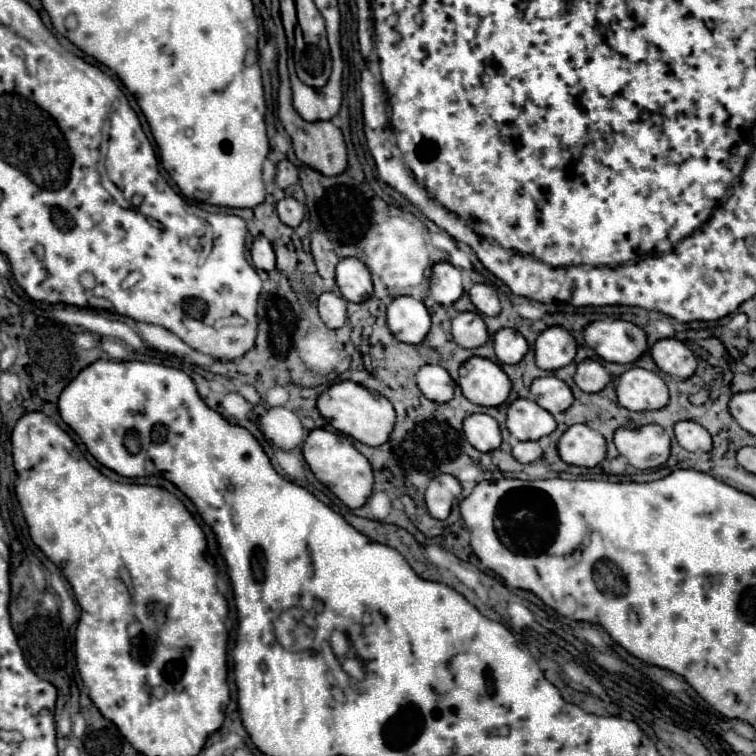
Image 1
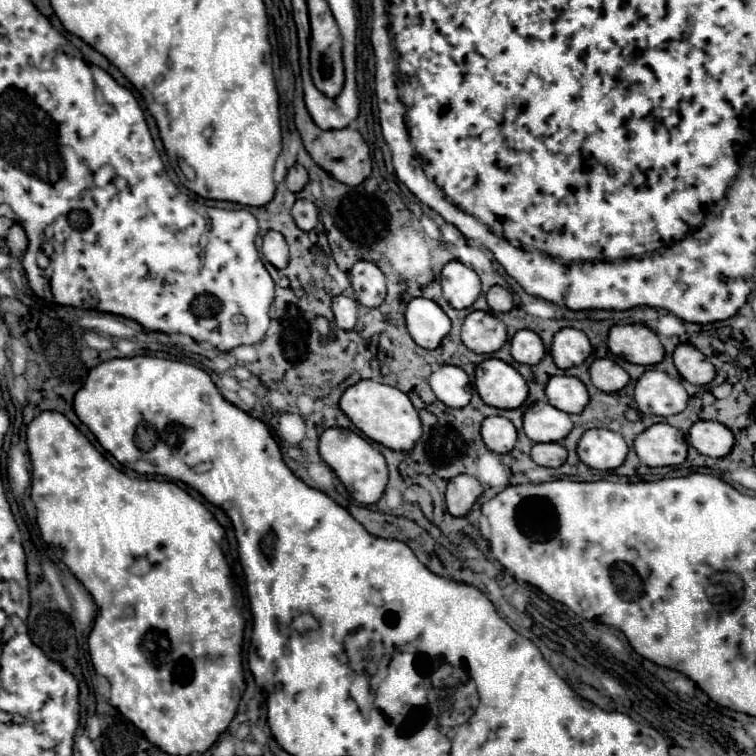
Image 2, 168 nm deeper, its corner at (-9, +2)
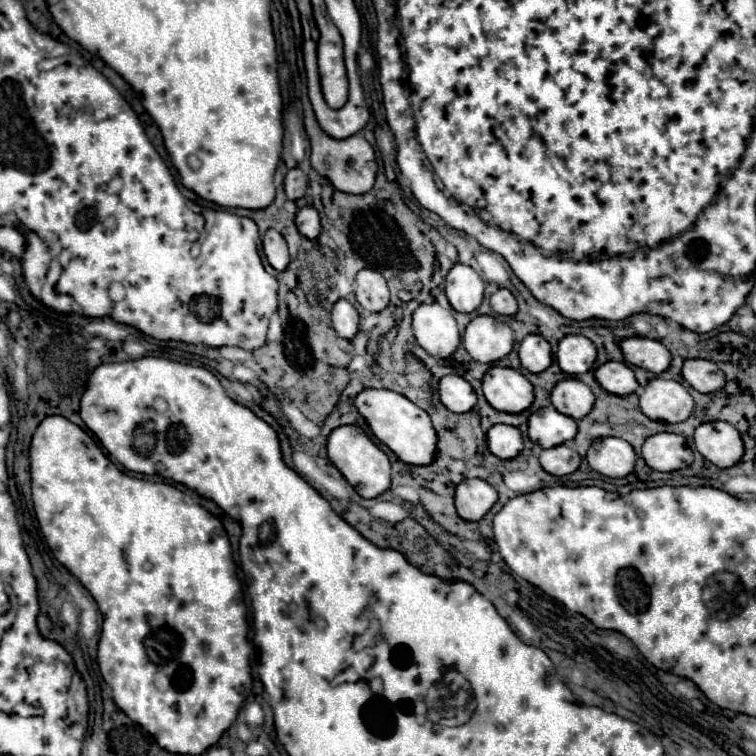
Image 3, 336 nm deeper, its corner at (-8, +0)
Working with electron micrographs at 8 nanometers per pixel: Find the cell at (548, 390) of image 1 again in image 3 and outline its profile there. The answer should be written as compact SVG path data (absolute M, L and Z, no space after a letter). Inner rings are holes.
M576 377L564 379L560 381L554 391L552 391L552 405L572 417L572 419L582 419L590 413L592 405L594 405L594 393L590 391L590 387L586 383L582 383Z

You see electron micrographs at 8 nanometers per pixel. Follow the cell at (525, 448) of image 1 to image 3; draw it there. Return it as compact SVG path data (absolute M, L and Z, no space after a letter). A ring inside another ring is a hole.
M558 445L552 449L544 449L540 455L540 463L542 463L544 471L548 471L550 475L562 477L562 475L574 473L580 467L582 457L572 447Z

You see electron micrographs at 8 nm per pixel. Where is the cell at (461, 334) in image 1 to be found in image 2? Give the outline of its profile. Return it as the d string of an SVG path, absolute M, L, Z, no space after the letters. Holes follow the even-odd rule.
M471 311L463 321L461 341L475 353L493 353L507 341L507 331L493 313Z

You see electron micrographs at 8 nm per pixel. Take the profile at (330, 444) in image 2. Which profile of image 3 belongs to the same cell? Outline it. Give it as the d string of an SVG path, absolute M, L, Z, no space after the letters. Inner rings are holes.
M344 425L330 433L328 437L328 457L330 461L340 469L340 473L346 477L346 481L360 489L362 497L372 499L390 489L390 461L388 455L366 435L366 431L358 425Z

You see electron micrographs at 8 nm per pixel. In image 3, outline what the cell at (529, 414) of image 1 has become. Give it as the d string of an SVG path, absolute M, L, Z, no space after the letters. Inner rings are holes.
M552 405L538 409L530 415L528 421L528 435L542 449L550 449L566 441L572 441L576 437L576 431L576 421L568 415L558 413Z

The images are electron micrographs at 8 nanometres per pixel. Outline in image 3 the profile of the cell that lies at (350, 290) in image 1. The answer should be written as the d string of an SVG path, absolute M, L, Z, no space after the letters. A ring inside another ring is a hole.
M362 269L356 275L354 293L356 293L356 301L366 311L372 311L372 313L382 311L390 303L390 291L388 291L386 279L374 269Z

